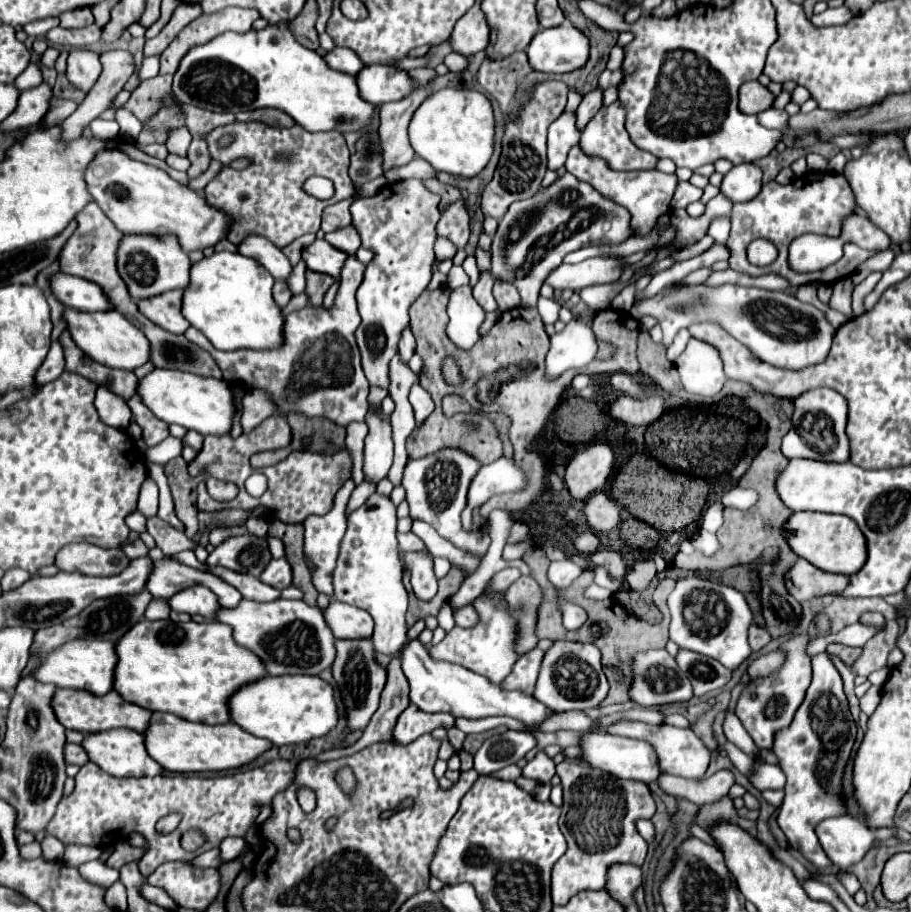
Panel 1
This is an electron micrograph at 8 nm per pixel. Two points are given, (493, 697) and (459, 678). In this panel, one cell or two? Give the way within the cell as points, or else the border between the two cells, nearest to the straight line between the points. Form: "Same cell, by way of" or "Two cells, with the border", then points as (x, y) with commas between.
Same cell, by way of (476, 686)

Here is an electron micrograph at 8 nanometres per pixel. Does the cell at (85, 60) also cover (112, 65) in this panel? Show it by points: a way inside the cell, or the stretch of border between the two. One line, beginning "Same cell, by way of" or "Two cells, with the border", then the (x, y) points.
Two cells, with the border (87, 94), (89, 91), (92, 91), (93, 85), (101, 76), (102, 65), (100, 55)

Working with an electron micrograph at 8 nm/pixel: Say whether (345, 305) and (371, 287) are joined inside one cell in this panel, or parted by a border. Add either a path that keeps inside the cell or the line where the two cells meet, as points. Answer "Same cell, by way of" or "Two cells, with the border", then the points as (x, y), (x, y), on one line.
Two cells, with the border (366, 266), (364, 279), (356, 292), (360, 325), (356, 330), (355, 337), (359, 346), (362, 368), (368, 382)

